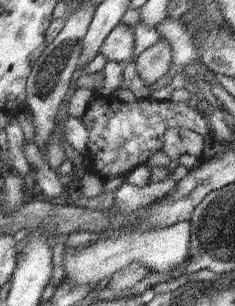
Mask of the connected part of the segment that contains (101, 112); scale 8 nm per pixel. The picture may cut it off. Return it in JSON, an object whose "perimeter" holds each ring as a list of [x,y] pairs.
{"perimeter":[[[96,96],[80,117],[89,132],[85,154],[90,158],[88,170],[95,172],[103,181],[113,180],[141,165],[147,166],[149,158],[162,150],[164,134],[172,128],[189,129],[201,136],[209,132],[209,121],[204,114],[194,110],[188,101],[158,101],[153,98],[137,99],[126,104],[113,96]]]}

